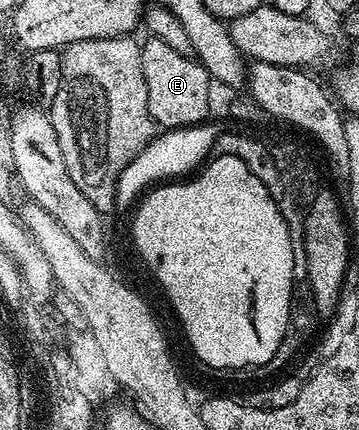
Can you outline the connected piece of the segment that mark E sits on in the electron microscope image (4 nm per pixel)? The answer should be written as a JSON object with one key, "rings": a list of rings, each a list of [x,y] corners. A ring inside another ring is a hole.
{"rings":[[[154,38],[144,39],[141,44],[141,74],[145,74],[145,90],[149,90],[149,114],[155,119],[160,129],[188,128],[191,125],[201,125],[208,119],[207,107],[211,104],[211,75],[205,70],[194,55],[177,54],[165,42]]]}

